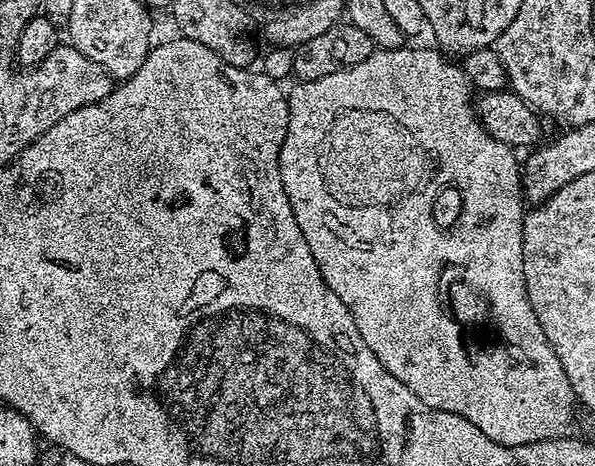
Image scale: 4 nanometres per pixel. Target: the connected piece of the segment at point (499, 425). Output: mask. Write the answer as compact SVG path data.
M407 45L391 51L376 49L367 59L360 61L360 65L352 65L340 73L328 73L328 77L320 77L316 81L298 83L295 91L289 92L288 133L278 162L280 181L284 185L284 193L288 193L288 205L292 205L296 225L300 225L304 241L308 241L308 249L312 249L312 257L316 257L316 265L328 289L348 305L356 321L356 329L360 329L360 337L364 337L364 345L368 345L368 349L376 353L380 365L384 365L396 381L408 385L424 405L456 413L472 421L484 437L505 447L532 445L536 441L569 436L576 408L574 390L568 381L568 373L564 373L564 365L560 365L560 357L556 357L548 337L544 337L544 329L540 329L540 321L536 321L524 281L527 208L522 193L520 159L514 156L517 155L515 148L496 141L484 129L476 110L475 92L463 68L454 61L442 63L443 52L430 47Z

